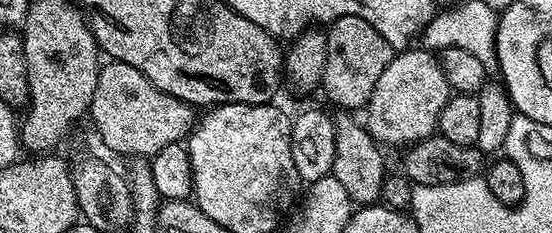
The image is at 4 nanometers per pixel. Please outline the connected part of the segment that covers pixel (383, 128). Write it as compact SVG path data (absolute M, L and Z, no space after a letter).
M407 47L395 52L392 63L384 67L384 75L380 75L370 100L364 106L366 130L379 146L409 147L426 137L435 136L440 111L444 111L444 103L448 103L452 96L441 60L426 49L414 48Z

